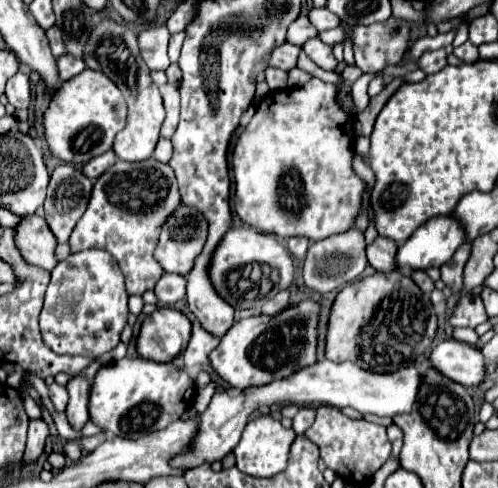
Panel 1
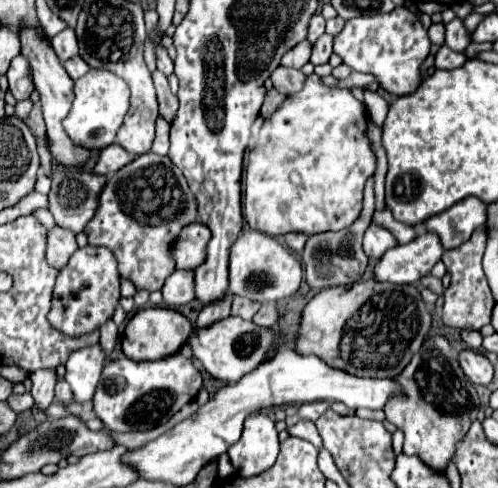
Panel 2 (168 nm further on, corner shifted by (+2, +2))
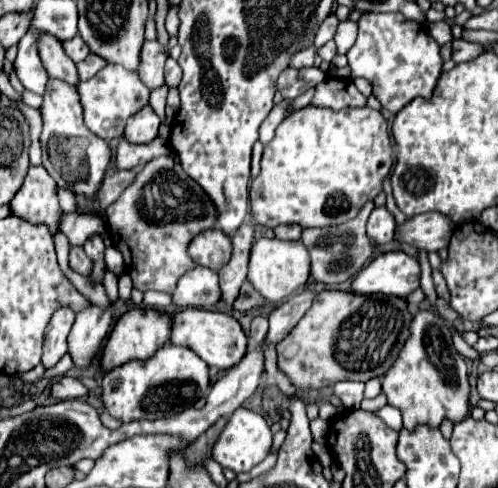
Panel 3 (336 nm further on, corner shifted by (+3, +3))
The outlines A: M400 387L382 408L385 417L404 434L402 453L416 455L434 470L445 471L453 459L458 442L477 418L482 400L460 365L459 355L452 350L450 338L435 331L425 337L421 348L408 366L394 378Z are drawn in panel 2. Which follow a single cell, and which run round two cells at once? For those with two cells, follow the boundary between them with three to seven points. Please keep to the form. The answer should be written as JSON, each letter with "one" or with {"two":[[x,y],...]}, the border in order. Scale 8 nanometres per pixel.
{"A":"one"}

